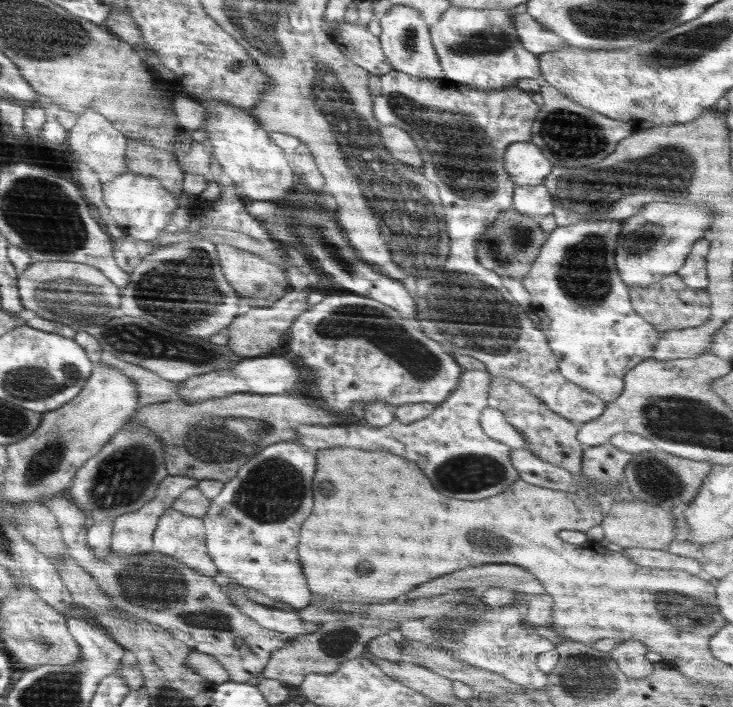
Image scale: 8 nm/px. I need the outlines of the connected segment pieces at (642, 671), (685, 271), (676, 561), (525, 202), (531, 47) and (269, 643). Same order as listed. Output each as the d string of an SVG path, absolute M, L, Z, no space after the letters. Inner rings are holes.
M622 642L618 644L616 649L610 651L611 658L616 661L619 670L622 670L626 677L629 678L644 678L654 674L652 668L654 664L644 658L646 650L642 650L643 644L640 642Z
M709 237L695 241L690 254L684 261L684 266L678 270L682 280L690 289L706 289L709 283L707 272L707 254L709 253Z
M634 547L623 549L621 553L640 566L648 566L652 569L685 570L690 574L703 576L700 562L690 557L672 554L667 550Z
M543 183L516 187L513 196L512 208L531 216L536 222L552 214L552 198Z
M510 10L509 17L513 20L519 41L528 52L540 55L569 46L558 34L548 30L528 13L514 13Z
M66 492L55 494L55 497L44 499L43 504L56 517L60 525L62 540L69 550L69 556L94 577L98 588L109 596L109 600L138 619L146 619L153 625L165 628L170 634L173 634L172 638L184 642L192 651L216 658L216 661L220 662L220 665L228 672L229 681L244 683L248 679L260 677L271 655L281 647L288 646L290 640L293 639L286 633L279 633L260 626L253 618L246 616L231 603L216 578L196 572L193 568L178 561L177 558L154 550L126 558L112 551L105 559L95 557L87 543L87 528L84 527L86 518L78 505L68 497L68 494Z

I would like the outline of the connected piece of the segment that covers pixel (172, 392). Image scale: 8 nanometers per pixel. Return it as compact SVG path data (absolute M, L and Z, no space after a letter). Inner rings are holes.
M103 353L99 362L121 370L135 380L139 394L138 408L178 398L180 383L166 380L155 372L124 362L118 357L105 358Z

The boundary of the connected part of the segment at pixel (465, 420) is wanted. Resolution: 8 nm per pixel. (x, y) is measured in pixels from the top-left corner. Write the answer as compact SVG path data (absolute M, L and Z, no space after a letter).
M463 371L457 387L426 418L410 424L394 419L383 427L306 425L297 428L294 442L310 448L312 452L334 446L390 450L392 454L406 456L418 464L418 468L430 478L432 486L444 496L458 500L482 500L505 491L519 479L518 471L511 463L512 449L488 438L480 426L480 413L487 406L490 385L491 374L488 371Z

